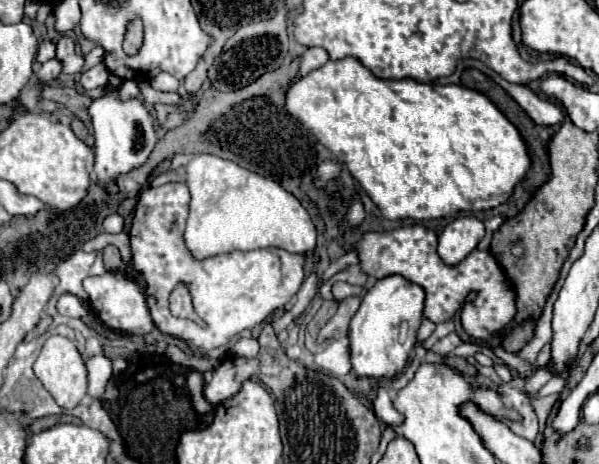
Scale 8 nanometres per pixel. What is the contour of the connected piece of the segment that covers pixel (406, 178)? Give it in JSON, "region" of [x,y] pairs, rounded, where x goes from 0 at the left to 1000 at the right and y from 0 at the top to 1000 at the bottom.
{"region":[[[573,125],[573,129],[549,129],[543,142],[536,142],[533,151],[523,151],[516,164],[492,172],[486,181],[486,190],[479,194],[476,216],[479,216],[476,220],[479,237],[496,259],[503,259],[563,345],[579,353],[586,379],[603,397],[603,405],[616,418],[616,427],[626,435],[626,444],[636,453],[636,461],[646,474],[664,476],[673,474],[673,470],[689,470],[694,476],[730,474],[730,470],[756,470],[763,457],[803,457],[803,453],[830,448],[850,431],[850,422],[856,418],[856,405],[876,384],[876,375],[886,358],[886,341],[883,341],[880,315],[876,315],[866,280],[830,237],[830,228],[813,207],[806,207],[803,198],[783,194],[776,185],[703,181],[703,177],[693,177],[683,168],[676,168],[676,172],[633,172],[599,129]]]}

